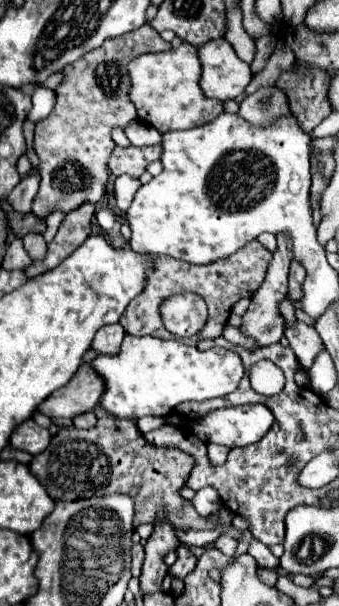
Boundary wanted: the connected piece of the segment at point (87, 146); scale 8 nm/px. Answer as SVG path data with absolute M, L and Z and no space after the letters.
M144 24L126 36L106 40L100 48L86 52L82 58L62 68L64 80L54 90L56 106L48 118L36 124L34 132L34 150L42 162L40 190L32 204L32 214L36 218L46 220L54 210L70 212L70 208L78 208L82 200L94 204L102 200L102 188L106 188L108 182L106 160L116 146L110 138L110 130L114 126L124 128L136 118L136 108L128 98L130 78L126 66L134 56L164 50L170 50L170 44L164 42L150 24Z

